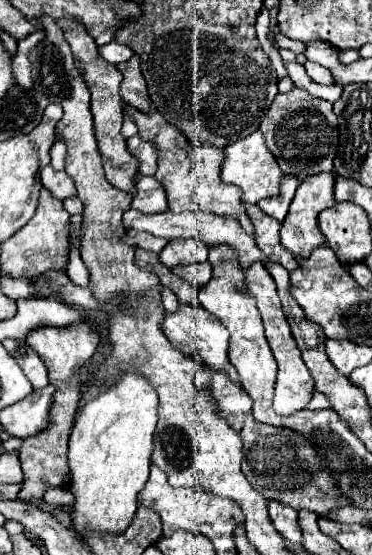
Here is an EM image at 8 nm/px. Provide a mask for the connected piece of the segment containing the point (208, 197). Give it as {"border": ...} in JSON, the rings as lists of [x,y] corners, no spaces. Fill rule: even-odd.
{"border":[[[129,108],[129,114],[139,128],[139,136],[151,140],[159,150],[159,168],[155,178],[165,186],[171,212],[205,210],[219,216],[235,216],[243,226],[243,230],[253,236],[253,226],[245,212],[245,204],[241,202],[241,190],[237,190],[237,186],[233,184],[225,184],[219,176],[221,162],[225,160],[225,152],[221,148],[215,148],[213,144],[193,146],[189,138],[185,138],[181,130],[175,130],[175,126],[169,124],[159,112],[145,114],[135,108]]]}

